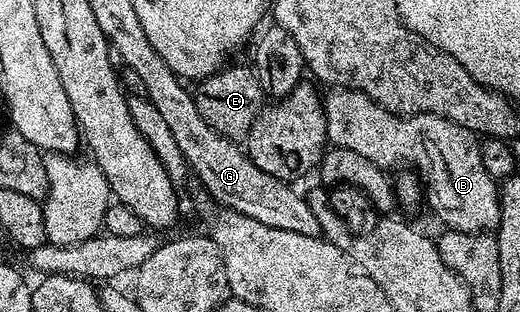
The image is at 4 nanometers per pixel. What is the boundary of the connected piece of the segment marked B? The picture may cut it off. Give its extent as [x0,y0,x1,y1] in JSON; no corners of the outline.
[323,88,501,234]

